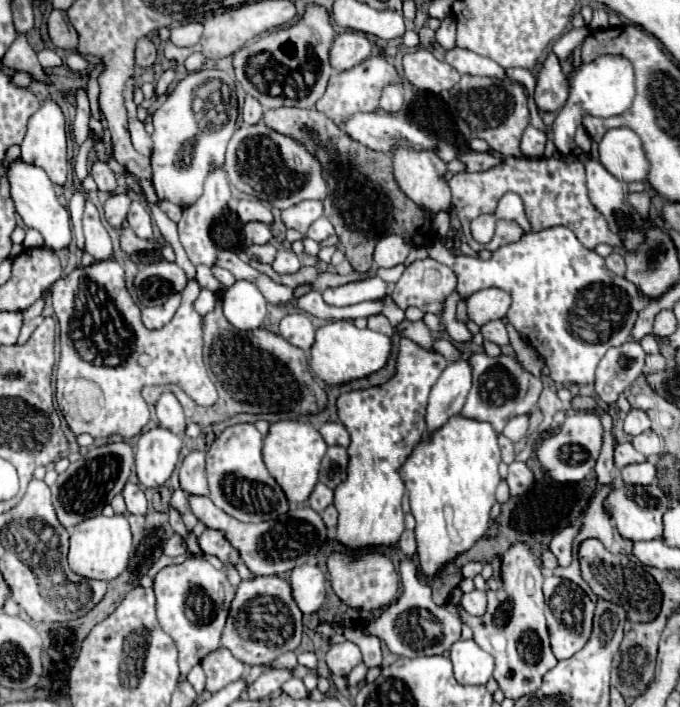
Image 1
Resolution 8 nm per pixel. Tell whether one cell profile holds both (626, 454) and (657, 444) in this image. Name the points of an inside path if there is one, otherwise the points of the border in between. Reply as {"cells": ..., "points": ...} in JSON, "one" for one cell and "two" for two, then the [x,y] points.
{"cells":"two","points":[[629,440],[632,442],[634,449],[642,453],[642,455],[645,455],[648,459]]}

